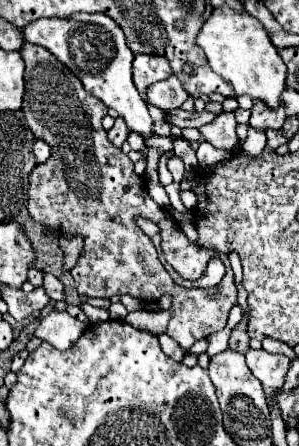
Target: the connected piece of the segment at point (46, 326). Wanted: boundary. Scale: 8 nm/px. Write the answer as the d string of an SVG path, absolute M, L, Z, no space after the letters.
M52 310L44 318L40 318L40 324L38 324L34 336L52 344L58 350L66 350L82 336L84 330L86 330L86 324L72 318L68 312Z

